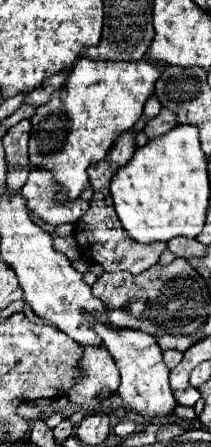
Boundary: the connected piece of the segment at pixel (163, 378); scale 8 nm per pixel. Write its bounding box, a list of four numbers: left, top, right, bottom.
[97,323,177,421]

